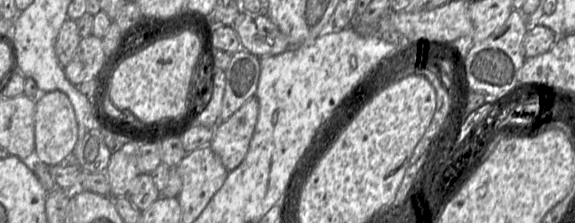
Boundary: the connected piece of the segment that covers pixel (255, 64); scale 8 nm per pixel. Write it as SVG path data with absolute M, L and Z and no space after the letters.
M240 48L232 54L225 69L226 86L220 121L231 117L249 98L255 96L260 76L260 59Z

